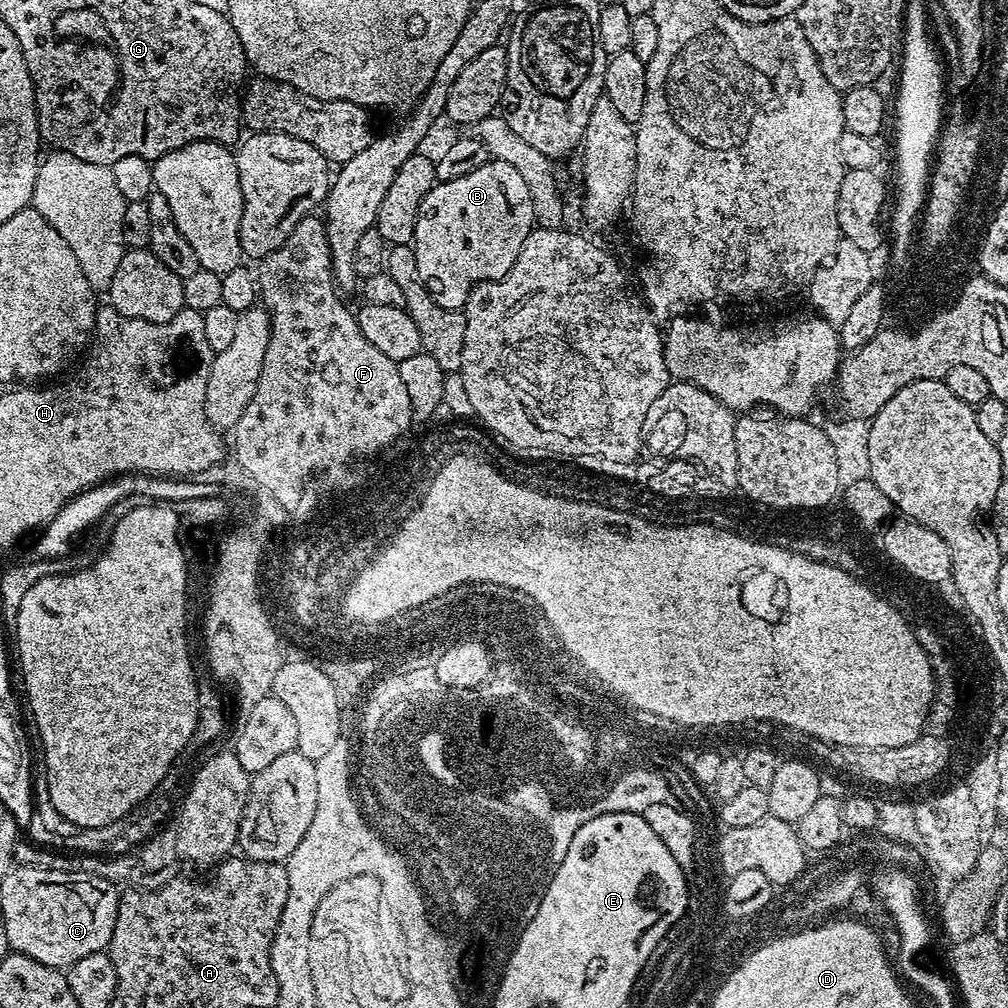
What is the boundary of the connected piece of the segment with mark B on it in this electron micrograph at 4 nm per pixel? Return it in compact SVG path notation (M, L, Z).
M489 159L487 164L478 166L478 170L465 174L463 178L436 183L430 194L422 198L411 243L416 255L418 278L422 278L426 290L430 290L438 306L463 309L473 288L481 282L501 280L512 269L518 250L522 250L522 242L526 242L533 227L532 199L522 174L518 174L510 162Z

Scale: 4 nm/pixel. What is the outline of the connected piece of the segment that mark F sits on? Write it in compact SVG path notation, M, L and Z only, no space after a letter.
M319 215L303 216L298 222L298 226L294 226L290 238L286 238L286 242L282 242L282 246L278 246L278 250L274 250L269 256L259 261L258 296L272 323L270 342L266 346L265 361L262 362L261 377L258 378L254 396L243 410L242 416L238 418L236 426L231 429L232 444L230 440L230 448L231 451L232 448L236 451L236 460L240 463L241 470L252 479L251 483L256 488L267 485L280 500L284 501L284 504L288 505L288 508L293 508L293 505L297 505L301 501L301 480L304 480L308 470L317 467L321 462L334 461L335 459L344 460L347 456L355 453L372 452L373 449L377 448L377 445L382 445L384 441L396 436L396 433L400 432L400 428L407 424L410 397L406 395L406 385L403 384L401 376L398 375L397 361L386 358L386 354L382 354L376 347L370 346L370 342L366 342L353 309L348 309L340 301L341 295L332 279L332 259L330 258L330 248L326 242L324 221Z

